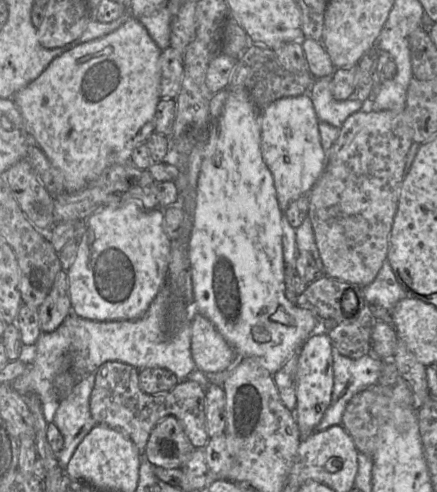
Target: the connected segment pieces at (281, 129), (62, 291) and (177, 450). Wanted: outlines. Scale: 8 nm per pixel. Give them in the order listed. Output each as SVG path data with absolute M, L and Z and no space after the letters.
M308 93L280 98L260 110L262 157L273 176L277 200L283 214L293 200L311 191L324 169L326 152L321 145L318 123Z
M62 270L43 303L37 308L42 332L55 331L72 313L67 271Z
M169 415L151 431L144 454L154 466L181 468L193 450L180 421Z

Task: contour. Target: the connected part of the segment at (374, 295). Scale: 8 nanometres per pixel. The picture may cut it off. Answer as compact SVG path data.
M387 260L384 261L376 278L361 288L368 304L382 307L390 313L400 300L408 297L407 291Z

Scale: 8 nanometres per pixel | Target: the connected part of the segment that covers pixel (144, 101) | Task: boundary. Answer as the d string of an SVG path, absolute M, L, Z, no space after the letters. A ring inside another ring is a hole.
M133 16L113 32L81 43L54 58L44 71L32 82L19 90L13 100L23 117L25 129L31 142L36 144L46 155L50 164L59 171L65 192L83 190L86 185L97 178L106 168L115 164L130 163L131 154L138 145L144 143L154 133L154 115L160 97L160 55L161 50L152 40L145 27Z

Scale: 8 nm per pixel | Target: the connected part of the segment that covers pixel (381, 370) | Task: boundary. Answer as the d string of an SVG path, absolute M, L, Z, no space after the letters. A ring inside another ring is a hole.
M332 347L334 385L331 402L315 431L340 425L344 410L357 393L376 385L386 372L396 371L392 360L367 354L357 359L343 356Z

